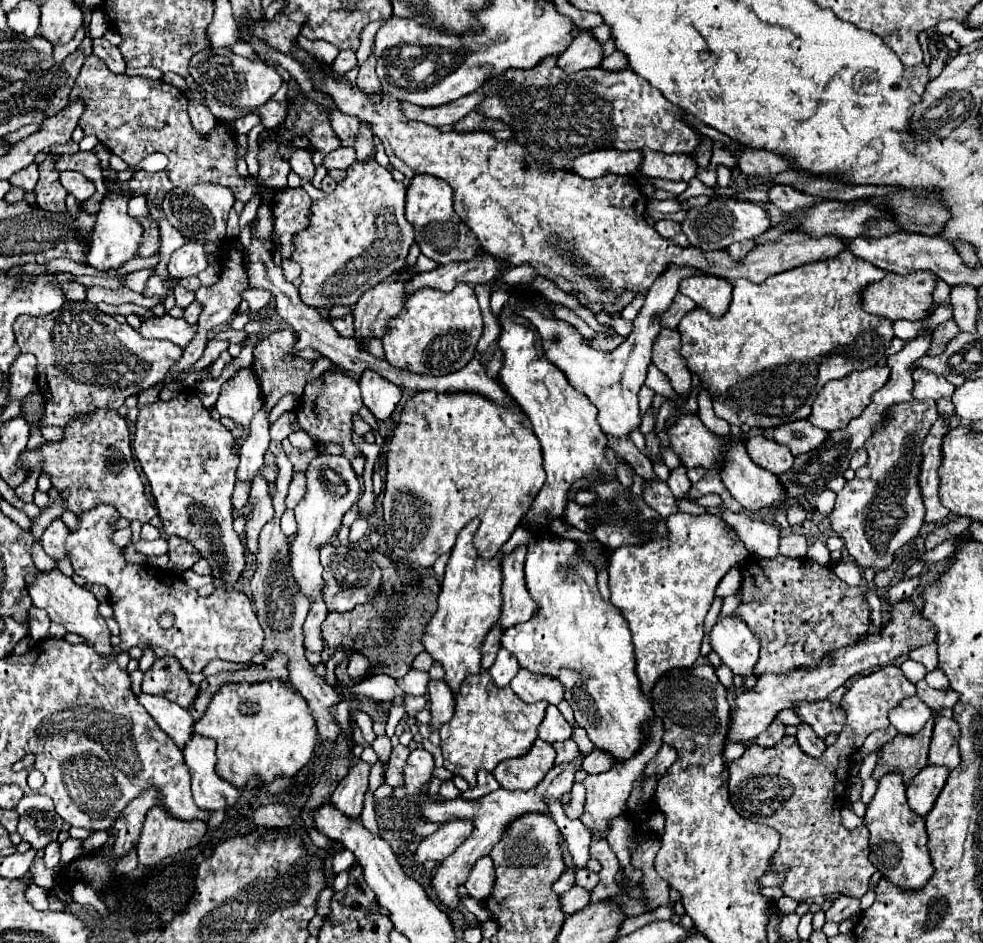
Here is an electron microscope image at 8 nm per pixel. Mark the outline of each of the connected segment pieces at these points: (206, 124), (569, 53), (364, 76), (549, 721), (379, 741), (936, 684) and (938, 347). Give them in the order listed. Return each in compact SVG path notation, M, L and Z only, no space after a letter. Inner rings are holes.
M193 98L189 102L189 118L191 118L191 124L195 128L195 132L201 136L201 138L207 138L209 132L213 130L213 126L217 124L215 116L209 112L209 108L199 100L199 98Z
M581 30L581 34L569 44L569 48L557 58L557 66L567 74L595 68L603 60L601 44L589 34L589 30Z
M371 52L371 56L359 66L357 86L363 88L367 94L377 94L377 92L381 92L379 78L377 78L377 74L375 74L375 54L373 54L373 52Z
M549 706L537 732L539 732L541 740L545 740L549 744L555 744L555 742L565 742L571 736L573 730L567 724L567 720L563 718L563 714L555 706Z
M377 736L377 738L375 738L375 742L373 742L373 750L377 752L377 756L379 756L379 758L385 762L385 766L387 766L389 754L391 754L391 750L393 750L391 740L389 740L387 736Z
M935 668L933 672L929 672L929 674L925 676L925 682L927 682L931 688L939 688L939 690L943 690L943 688L949 686L945 674L943 674L939 668Z
M947 320L943 324L939 324L933 334L931 334L931 344L927 350L927 356L939 356L945 350L947 340L955 338L955 334L959 334L959 326L955 326L953 320Z

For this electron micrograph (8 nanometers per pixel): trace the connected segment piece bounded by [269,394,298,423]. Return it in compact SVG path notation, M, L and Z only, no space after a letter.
M293 394L283 396L279 402L272 408L269 414L269 421L273 423L285 411L294 410L297 407L298 398Z

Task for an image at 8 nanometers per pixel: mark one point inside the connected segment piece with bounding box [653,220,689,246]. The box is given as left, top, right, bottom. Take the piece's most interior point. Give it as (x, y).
(667, 229)

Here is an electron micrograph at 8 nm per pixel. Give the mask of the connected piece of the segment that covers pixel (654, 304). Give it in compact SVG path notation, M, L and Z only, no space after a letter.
M669 266L669 270L665 274L661 274L655 280L655 284L651 286L651 290L647 292L645 304L633 322L635 324L633 334L627 336L625 342L613 352L601 352L601 350L591 348L571 324L541 314L531 302L521 302L521 304L513 306L515 314L521 314L523 318L527 318L533 324L533 328L537 330L547 360L551 364L555 364L559 370L563 370L569 384L575 390L583 392L591 400L591 404L595 404L595 408L599 410L597 420L605 434L611 434L613 438L629 438L629 432L637 430L637 426L641 422L637 394L645 382L647 366L651 362L651 346L653 346L655 334L659 334L659 328L661 328L659 322L655 322L655 320L659 318L659 314L663 314L663 310L667 310L669 302L675 298L677 290L679 290L679 280L687 278L691 274L697 274L697 270L691 270L687 266L685 268Z

